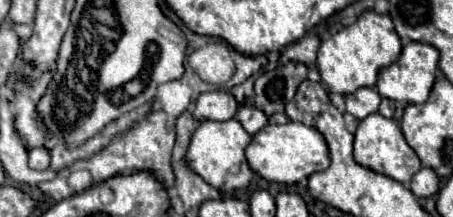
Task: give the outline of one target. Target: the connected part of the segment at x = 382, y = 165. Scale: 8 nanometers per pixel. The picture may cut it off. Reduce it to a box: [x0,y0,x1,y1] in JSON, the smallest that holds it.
[354,113,422,183]

